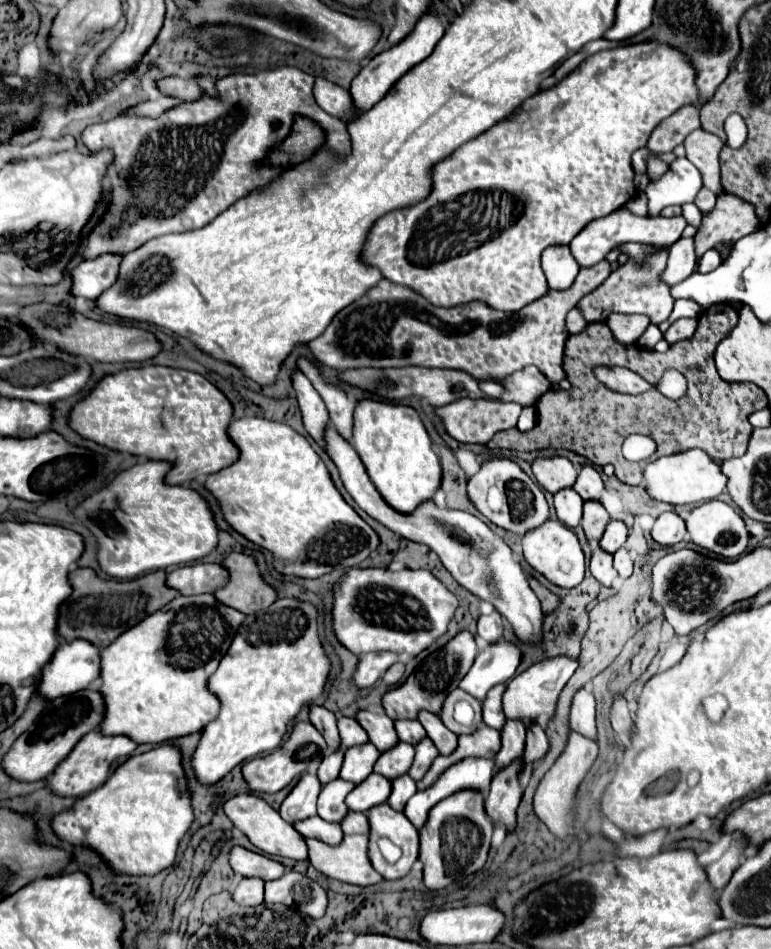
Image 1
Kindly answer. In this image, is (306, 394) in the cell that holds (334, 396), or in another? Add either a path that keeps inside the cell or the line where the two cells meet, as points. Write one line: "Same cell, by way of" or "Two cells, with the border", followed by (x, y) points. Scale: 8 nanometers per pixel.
Two cells, with the border (299, 370), (302, 370), (302, 373), (312, 382), (316, 391), (324, 400), (328, 408), (331, 426)

